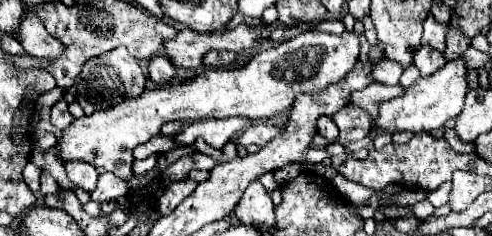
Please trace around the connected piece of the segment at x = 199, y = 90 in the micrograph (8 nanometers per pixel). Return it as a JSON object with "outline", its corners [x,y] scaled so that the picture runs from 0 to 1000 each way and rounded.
{"outline":[[[618,131],[598,165],[585,165],[569,182],[565,199],[541,208],[524,225],[500,284],[488,292],[419,292],[402,326],[382,335],[374,352],[362,352],[354,369],[329,369],[329,377],[297,377],[285,411],[272,419],[252,419],[236,436],[224,462],[211,470],[191,470],[187,487],[171,487],[163,504],[150,504],[142,538],[126,555],[126,581],[118,597],[118,657],[126,691],[167,674],[179,682],[195,708],[215,708],[215,725],[232,733],[240,758],[260,775],[268,758],[268,631],[276,614],[297,606],[313,572],[325,564],[325,538],[341,513],[407,513],[407,504],[455,504],[455,496],[504,496],[504,504],[545,504],[565,479],[589,470],[602,403],[610,394],[630,394],[630,386],[650,386],[650,369],[667,369],[671,352],[687,352],[724,267],[732,233],[732,191],[728,157],[720,140],[691,140],[691,148],[671,148],[671,140],[634,140]]]}

